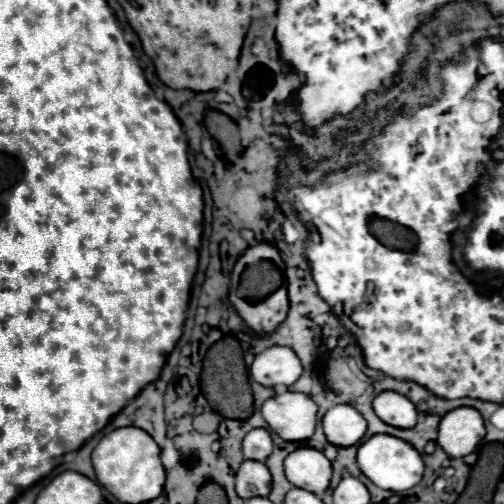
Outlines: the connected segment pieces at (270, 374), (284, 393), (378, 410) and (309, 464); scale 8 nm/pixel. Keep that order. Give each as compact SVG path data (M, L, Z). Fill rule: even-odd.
M269 346L251 364L253 380L263 386L291 386L301 372L301 360L289 346Z
M279 390L261 408L269 428L289 442L309 440L317 426L317 404L311 396L293 390Z
M385 390L375 396L373 410L383 422L397 428L413 428L413 424L417 422L415 404L407 396L393 390Z
M303 446L285 458L285 476L293 486L321 494L331 482L331 462L323 452Z

